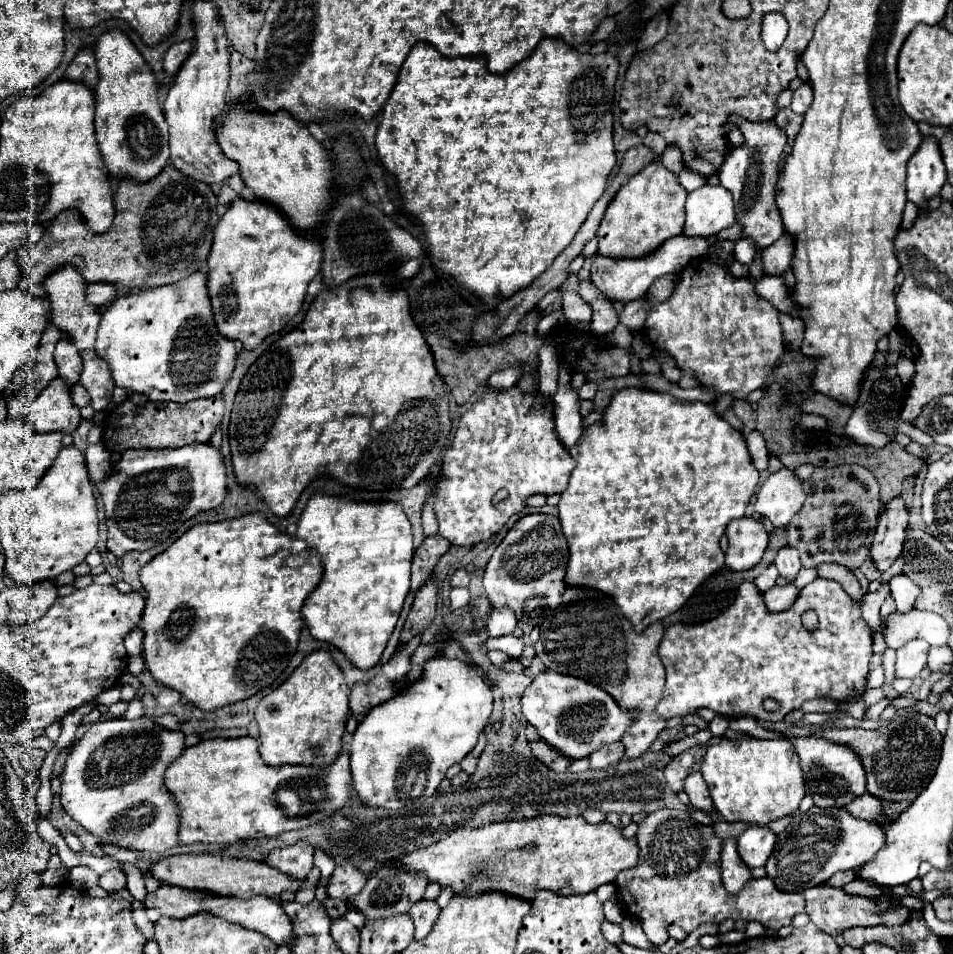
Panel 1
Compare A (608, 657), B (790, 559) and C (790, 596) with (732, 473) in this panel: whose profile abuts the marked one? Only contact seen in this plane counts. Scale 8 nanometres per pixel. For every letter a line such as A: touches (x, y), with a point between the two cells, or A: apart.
A: touches (617, 607)
B: apart
C: apart

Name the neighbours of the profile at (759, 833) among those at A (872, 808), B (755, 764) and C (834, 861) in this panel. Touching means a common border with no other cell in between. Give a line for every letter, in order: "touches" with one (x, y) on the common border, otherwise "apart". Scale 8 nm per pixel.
A: apart
B: touches (757, 825)
C: touches (771, 851)

